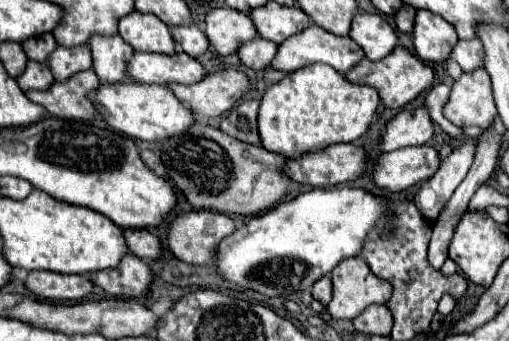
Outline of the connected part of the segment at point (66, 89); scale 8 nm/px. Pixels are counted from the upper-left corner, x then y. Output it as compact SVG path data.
M89 69L73 75L69 81L53 83L47 91L29 91L25 93L31 101L43 105L53 117L59 119L75 119L75 121L91 121L95 119L97 107L89 101L87 93L97 91L99 87L97 75Z

